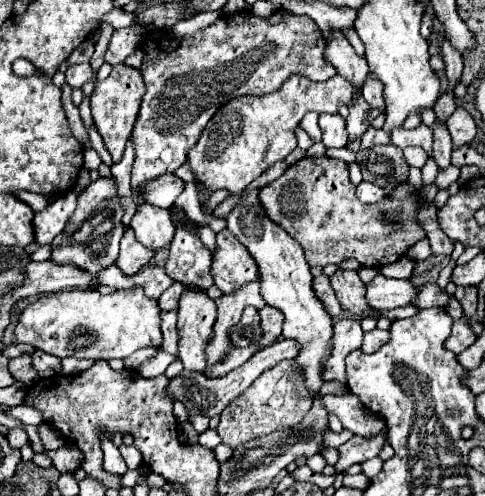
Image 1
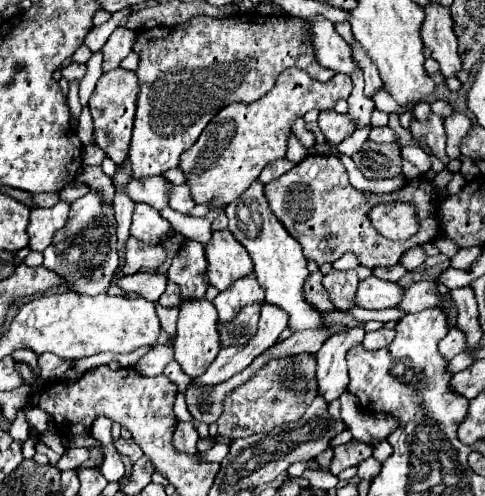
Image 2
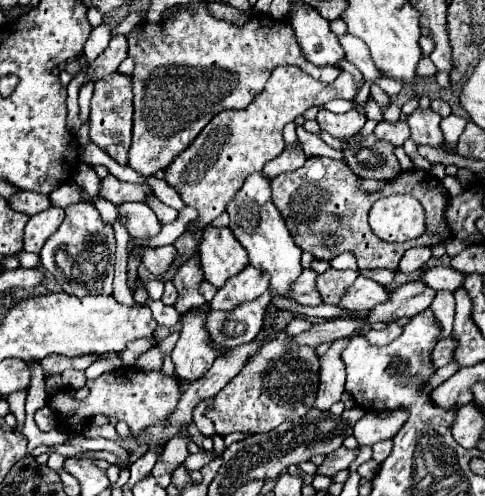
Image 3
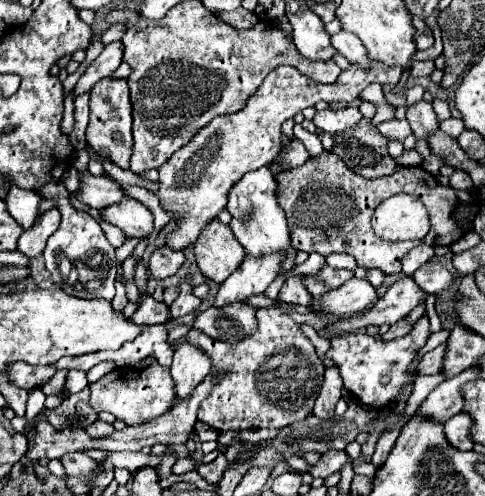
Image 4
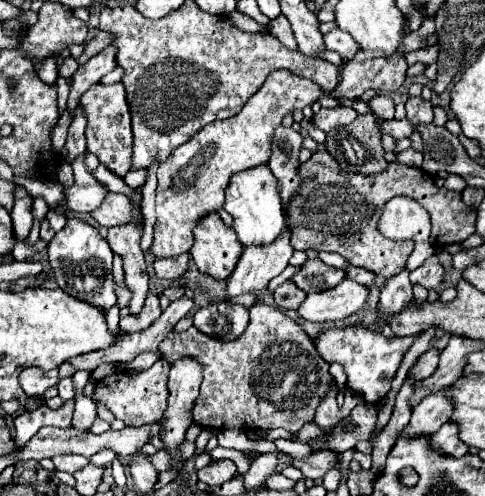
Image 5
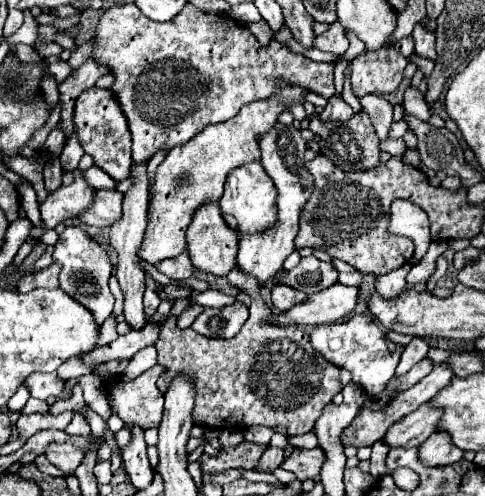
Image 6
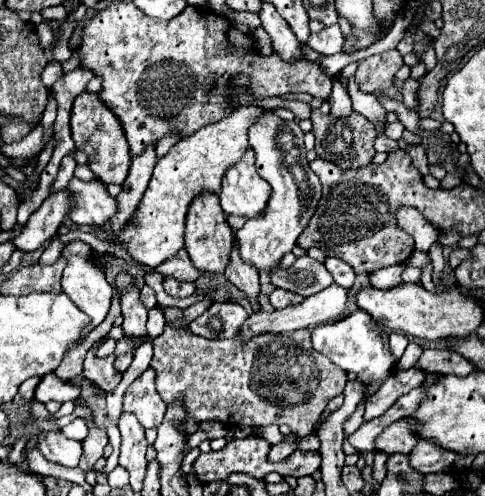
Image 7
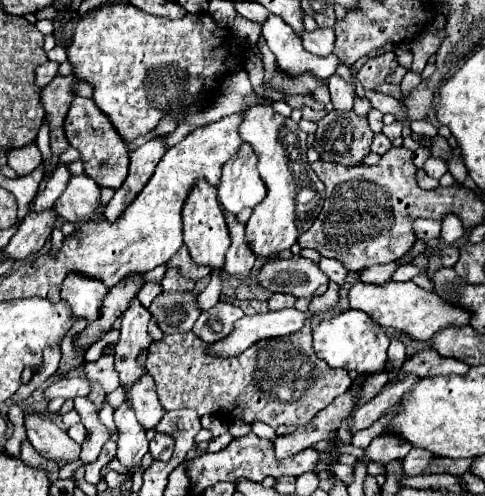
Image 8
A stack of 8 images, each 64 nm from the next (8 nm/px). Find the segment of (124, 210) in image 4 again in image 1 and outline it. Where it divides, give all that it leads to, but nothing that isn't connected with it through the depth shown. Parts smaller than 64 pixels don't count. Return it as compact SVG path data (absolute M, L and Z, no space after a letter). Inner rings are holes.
M142 204L140 206L140 210L132 218L132 230L136 232L136 240L140 244L144 244L146 248L152 248L152 250L168 248L168 244L172 242L172 236L174 236L174 224L172 224L170 212L166 208L156 208L152 204Z

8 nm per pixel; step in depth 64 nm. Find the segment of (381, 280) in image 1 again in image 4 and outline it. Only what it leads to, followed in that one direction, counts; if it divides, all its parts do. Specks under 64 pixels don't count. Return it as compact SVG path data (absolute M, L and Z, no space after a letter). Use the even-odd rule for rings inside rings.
M352 278L348 280L348 284L342 284L342 288L336 288L334 292L328 292L322 298L314 298L312 308L324 310L328 316L342 318L364 312L376 298L376 288L368 284L368 280Z

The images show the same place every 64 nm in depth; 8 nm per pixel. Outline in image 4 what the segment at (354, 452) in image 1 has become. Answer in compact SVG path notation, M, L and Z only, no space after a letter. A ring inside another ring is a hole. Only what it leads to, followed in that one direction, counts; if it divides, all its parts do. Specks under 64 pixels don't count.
M330 450L330 452L322 454L320 462L314 464L314 466L310 466L308 472L310 472L314 478L328 478L328 476L332 476L334 472L340 472L342 466L344 466L348 460L350 460L350 456L348 456L346 450L340 450L340 452Z

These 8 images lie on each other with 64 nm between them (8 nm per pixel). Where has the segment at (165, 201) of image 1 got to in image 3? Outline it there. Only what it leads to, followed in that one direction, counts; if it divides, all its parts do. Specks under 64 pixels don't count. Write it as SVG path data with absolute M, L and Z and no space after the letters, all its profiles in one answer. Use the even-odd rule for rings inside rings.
M106 176L100 194L112 200L114 204L122 204L122 202L146 202L150 196L154 196L154 190L148 184L122 182L114 176Z

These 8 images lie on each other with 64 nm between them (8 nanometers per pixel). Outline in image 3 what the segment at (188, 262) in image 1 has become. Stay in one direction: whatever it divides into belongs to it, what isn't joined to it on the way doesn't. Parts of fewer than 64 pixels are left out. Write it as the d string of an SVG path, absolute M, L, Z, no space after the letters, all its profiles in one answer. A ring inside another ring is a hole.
M194 254L190 260L186 260L182 266L176 268L176 274L172 278L174 286L178 288L178 300L176 300L176 310L180 314L204 304L204 296L200 294L200 284L204 280L204 272L200 268L198 254Z

